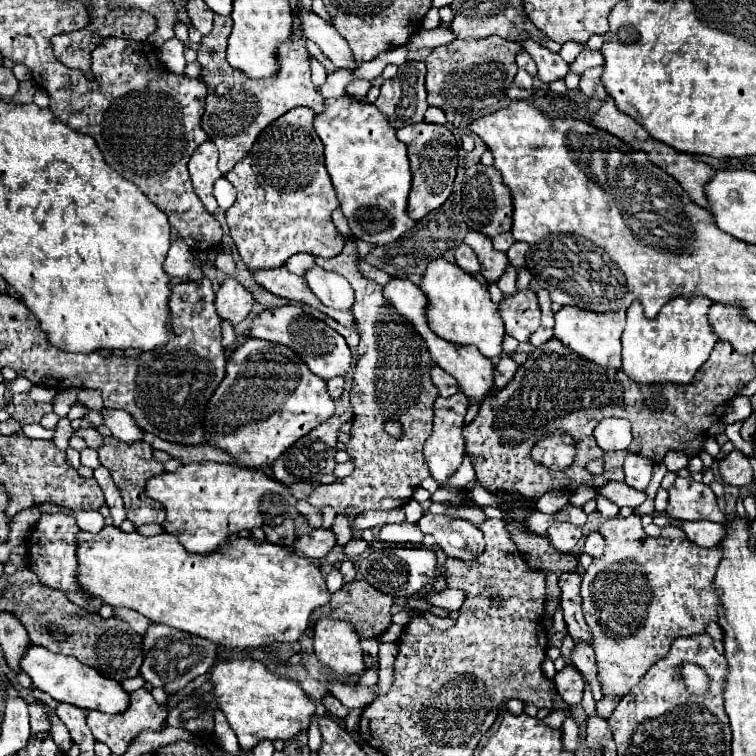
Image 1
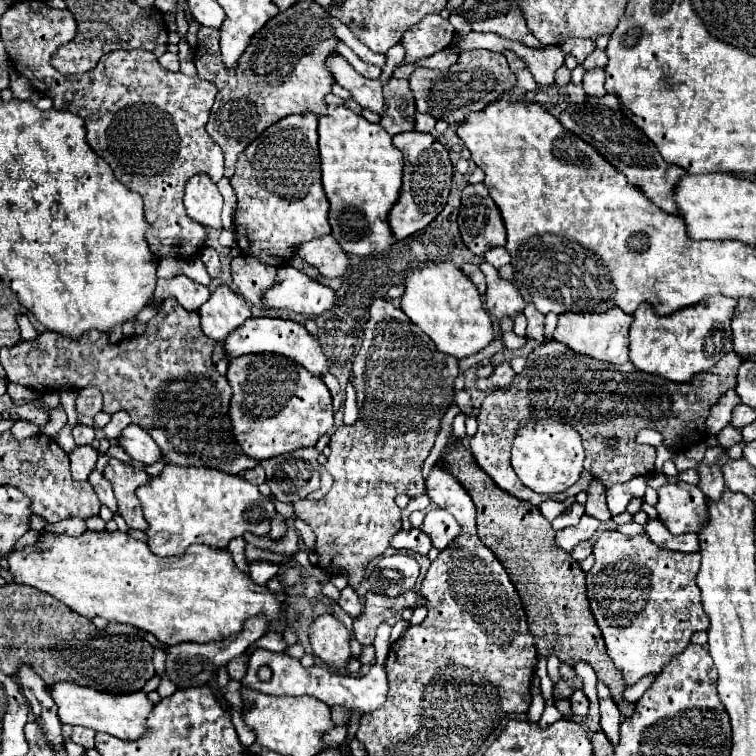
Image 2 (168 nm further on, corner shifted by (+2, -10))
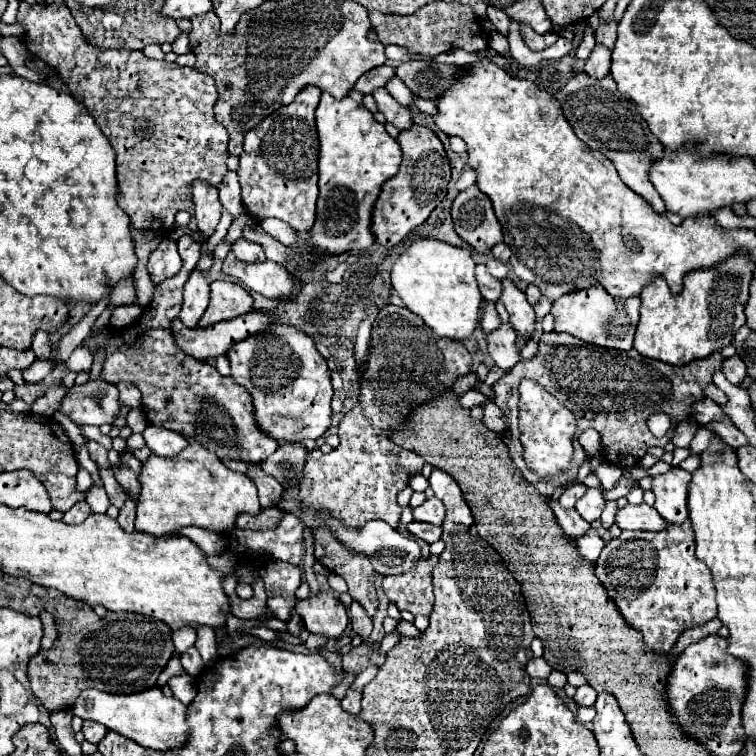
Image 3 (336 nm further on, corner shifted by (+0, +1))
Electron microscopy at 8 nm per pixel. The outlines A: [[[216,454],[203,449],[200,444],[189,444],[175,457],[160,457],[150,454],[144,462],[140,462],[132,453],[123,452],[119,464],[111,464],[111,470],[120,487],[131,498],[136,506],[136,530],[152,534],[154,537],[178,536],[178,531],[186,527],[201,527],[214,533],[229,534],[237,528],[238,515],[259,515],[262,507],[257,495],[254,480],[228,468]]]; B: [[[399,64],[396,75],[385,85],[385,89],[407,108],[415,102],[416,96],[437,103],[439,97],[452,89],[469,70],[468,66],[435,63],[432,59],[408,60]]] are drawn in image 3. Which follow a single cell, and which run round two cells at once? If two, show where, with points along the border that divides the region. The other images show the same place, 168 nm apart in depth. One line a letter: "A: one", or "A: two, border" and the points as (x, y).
A: two, border (142, 462), (138, 475), (140, 490), (137, 504)
B: two, border (394, 76), (404, 85), (415, 96)

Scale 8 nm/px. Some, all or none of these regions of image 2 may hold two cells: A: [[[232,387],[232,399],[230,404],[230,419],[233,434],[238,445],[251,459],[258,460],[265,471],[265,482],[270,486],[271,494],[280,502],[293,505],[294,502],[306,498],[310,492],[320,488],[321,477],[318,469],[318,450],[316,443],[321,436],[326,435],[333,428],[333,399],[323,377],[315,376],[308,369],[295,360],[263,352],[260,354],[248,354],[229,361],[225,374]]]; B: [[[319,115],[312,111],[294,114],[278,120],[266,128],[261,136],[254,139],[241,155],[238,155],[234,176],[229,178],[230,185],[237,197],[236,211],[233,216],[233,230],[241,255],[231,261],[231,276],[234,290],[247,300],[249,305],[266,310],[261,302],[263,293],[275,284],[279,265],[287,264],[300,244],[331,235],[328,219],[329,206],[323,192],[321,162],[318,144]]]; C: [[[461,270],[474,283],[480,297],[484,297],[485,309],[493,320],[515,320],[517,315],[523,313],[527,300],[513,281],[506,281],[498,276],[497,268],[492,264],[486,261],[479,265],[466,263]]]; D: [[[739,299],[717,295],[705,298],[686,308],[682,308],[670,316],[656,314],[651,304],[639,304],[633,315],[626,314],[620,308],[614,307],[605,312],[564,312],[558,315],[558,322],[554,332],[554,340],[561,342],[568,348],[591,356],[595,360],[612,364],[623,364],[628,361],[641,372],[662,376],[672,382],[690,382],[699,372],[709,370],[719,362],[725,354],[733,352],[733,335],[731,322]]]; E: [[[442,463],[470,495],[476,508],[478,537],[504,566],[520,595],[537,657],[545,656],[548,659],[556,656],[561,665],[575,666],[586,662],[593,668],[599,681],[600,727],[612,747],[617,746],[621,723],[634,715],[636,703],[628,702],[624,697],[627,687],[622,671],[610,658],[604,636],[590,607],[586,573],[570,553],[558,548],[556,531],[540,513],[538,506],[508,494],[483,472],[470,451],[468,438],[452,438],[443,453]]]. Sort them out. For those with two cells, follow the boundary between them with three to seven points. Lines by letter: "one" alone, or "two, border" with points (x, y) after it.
A: two, border (315, 447), (311, 446), (287, 451), (270, 456), (259, 463)
B: two, border (241, 255), (253, 255), (263, 263), (273, 264), (276, 267)
C: two, border (479, 265), (486, 283), (484, 296)
D: two, border (633, 315), (628, 333), (629, 360)
E: two, border (599, 681), (607, 688), (624, 719)

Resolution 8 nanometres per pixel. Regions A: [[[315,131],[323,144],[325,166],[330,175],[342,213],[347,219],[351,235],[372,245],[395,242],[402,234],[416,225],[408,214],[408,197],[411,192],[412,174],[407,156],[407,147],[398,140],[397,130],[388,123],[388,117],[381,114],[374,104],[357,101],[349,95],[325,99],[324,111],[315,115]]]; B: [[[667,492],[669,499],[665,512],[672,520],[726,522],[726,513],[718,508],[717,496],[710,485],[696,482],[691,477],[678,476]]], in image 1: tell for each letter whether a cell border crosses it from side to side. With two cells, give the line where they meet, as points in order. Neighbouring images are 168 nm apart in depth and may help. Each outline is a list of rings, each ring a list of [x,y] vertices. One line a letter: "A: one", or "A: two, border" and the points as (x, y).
A: one
B: one

